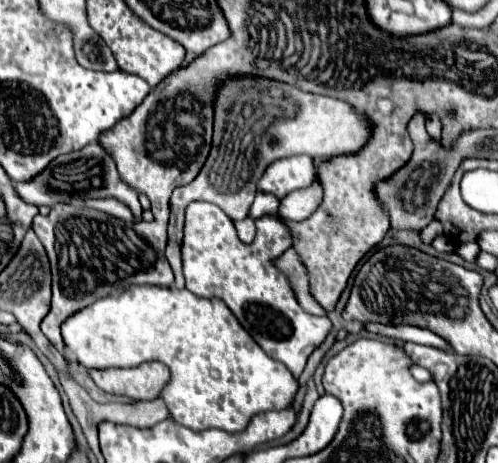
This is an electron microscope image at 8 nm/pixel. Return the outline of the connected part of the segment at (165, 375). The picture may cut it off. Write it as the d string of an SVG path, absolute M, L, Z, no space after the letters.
M158 361L142 363L132 369L90 369L88 373L102 391L137 401L158 399L170 379L168 367Z

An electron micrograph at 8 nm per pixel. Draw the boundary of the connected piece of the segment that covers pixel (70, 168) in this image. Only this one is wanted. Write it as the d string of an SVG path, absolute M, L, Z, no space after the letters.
M90 143L90 145L86 145L86 149L56 157L48 165L48 169L44 169L32 181L18 183L16 191L26 203L32 203L32 205L38 205L38 207L40 205L54 207L58 203L84 205L86 199L116 197L116 199L124 201L132 209L132 213L134 213L134 217L138 221L142 221L142 217L140 217L142 207L140 207L140 201L138 201L138 193L134 189L130 189L130 185L124 185L124 181L118 177L118 169L114 165L114 159L110 157L110 153L100 143Z

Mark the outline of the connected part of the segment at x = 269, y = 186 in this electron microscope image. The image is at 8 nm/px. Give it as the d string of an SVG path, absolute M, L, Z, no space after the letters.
M306 155L274 161L258 181L258 191L272 193L278 199L284 199L288 193L312 185L314 179L312 159Z

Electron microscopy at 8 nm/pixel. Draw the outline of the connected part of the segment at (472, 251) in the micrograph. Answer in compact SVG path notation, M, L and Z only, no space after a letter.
M470 241L470 243L462 243L462 245L456 245L456 253L468 261L468 263L476 263L478 259L478 253L480 253L480 247L476 241Z

